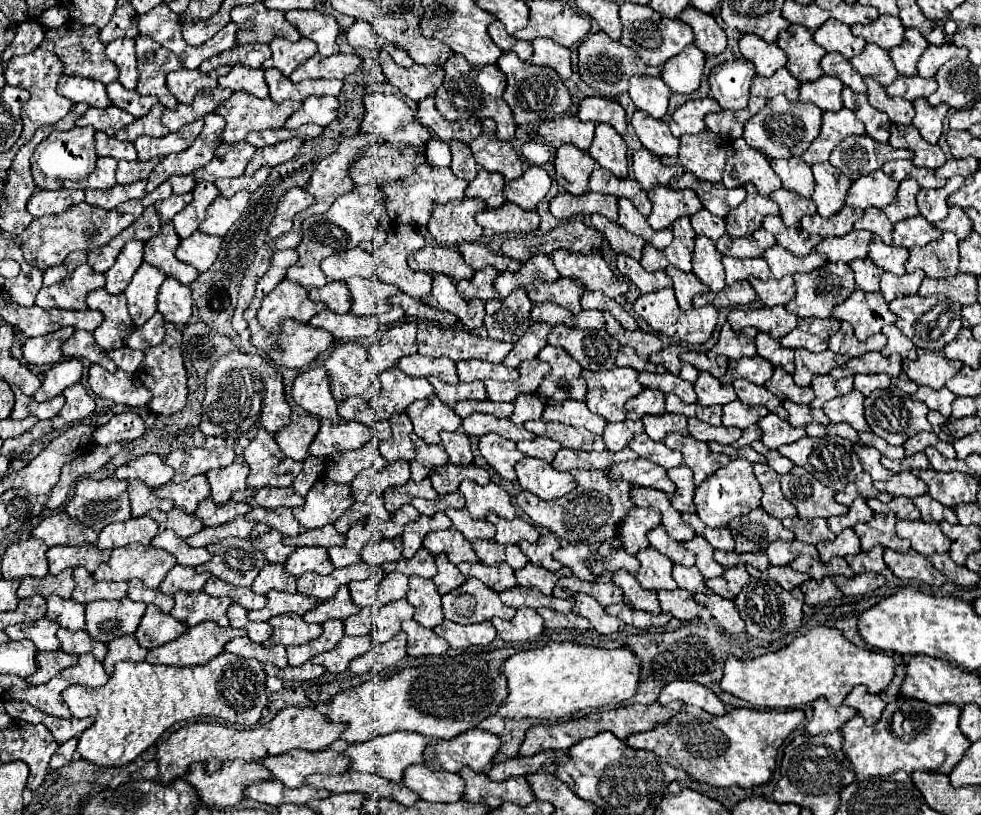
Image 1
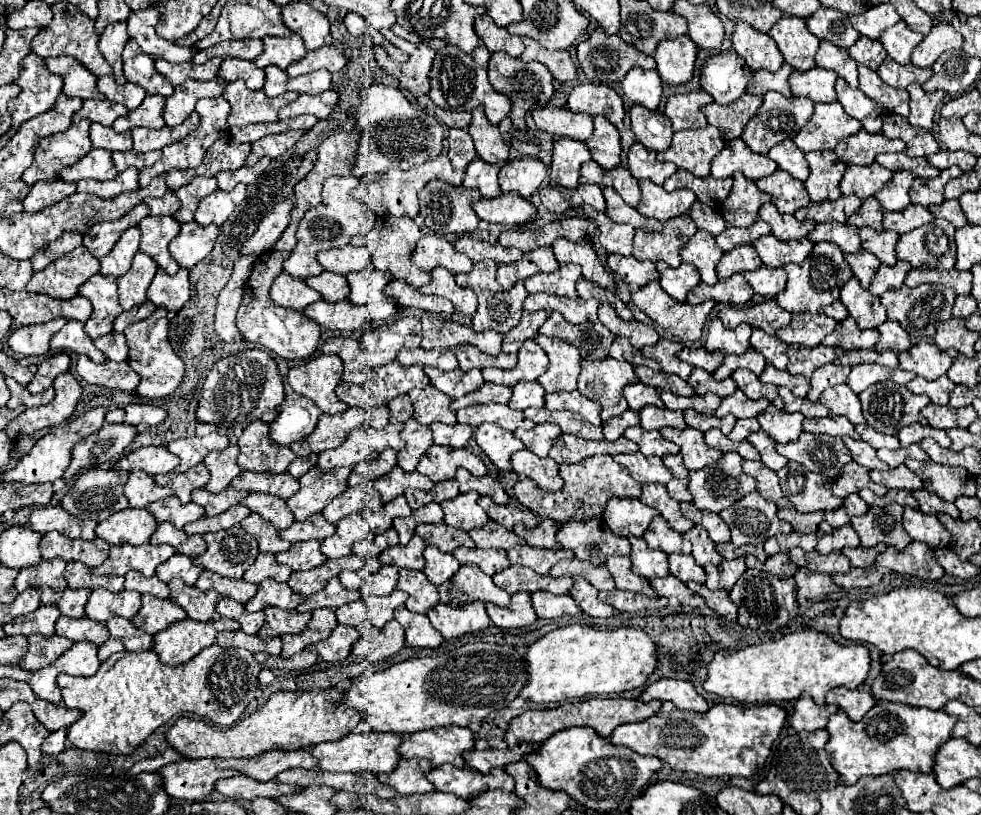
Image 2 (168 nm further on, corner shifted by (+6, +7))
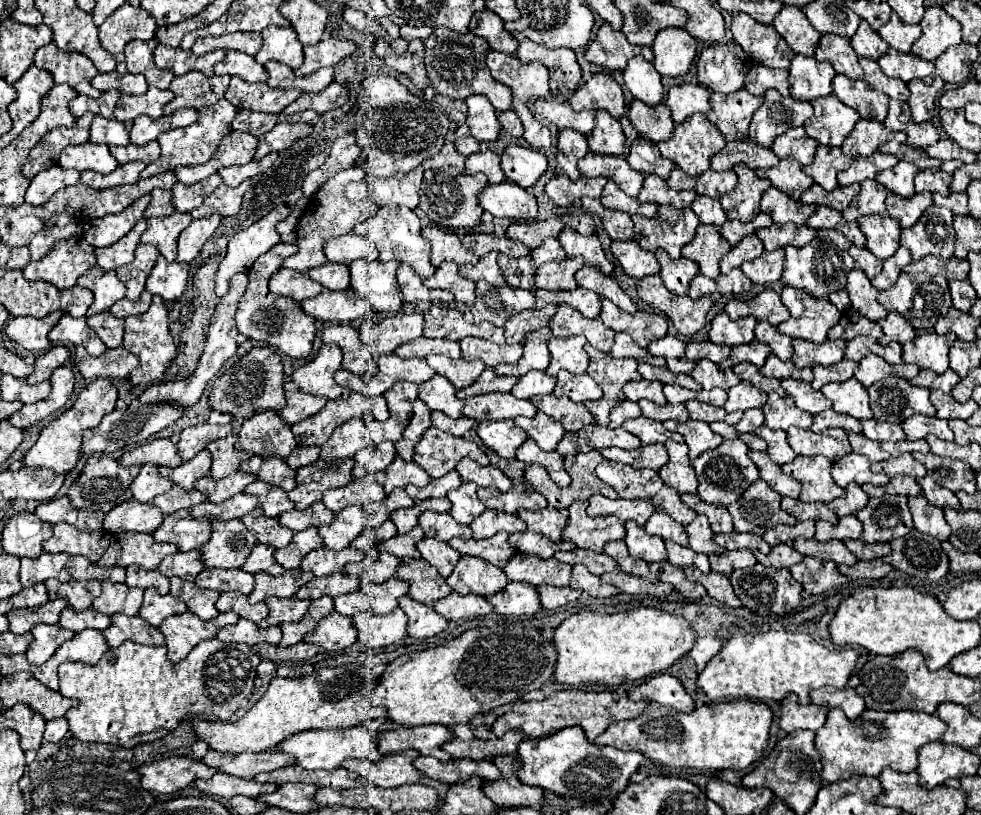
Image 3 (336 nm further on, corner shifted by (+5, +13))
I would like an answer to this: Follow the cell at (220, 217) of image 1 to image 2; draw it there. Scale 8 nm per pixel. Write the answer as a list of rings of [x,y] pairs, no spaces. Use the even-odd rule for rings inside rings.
[[[237,184],[235,190],[231,190],[231,192],[215,190],[207,198],[203,198],[201,204],[197,206],[195,222],[203,224],[203,226],[207,226],[207,224],[221,226],[231,216],[231,212],[243,202],[243,198],[245,198],[245,184]]]

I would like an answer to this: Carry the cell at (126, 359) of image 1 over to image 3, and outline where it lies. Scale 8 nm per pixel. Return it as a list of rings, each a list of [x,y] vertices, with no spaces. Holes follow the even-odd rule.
[[[100,312],[100,316],[90,316],[88,326],[98,334],[106,348],[120,348],[124,336],[124,320],[114,318],[110,312]]]

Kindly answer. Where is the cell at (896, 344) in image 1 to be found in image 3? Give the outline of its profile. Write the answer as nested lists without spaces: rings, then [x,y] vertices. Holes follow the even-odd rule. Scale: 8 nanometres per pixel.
[[[890,312],[878,324],[884,330],[884,338],[880,340],[880,344],[890,344],[890,342],[906,344],[916,338],[914,328],[908,324],[908,320],[904,320],[904,316],[896,316],[896,312]]]

